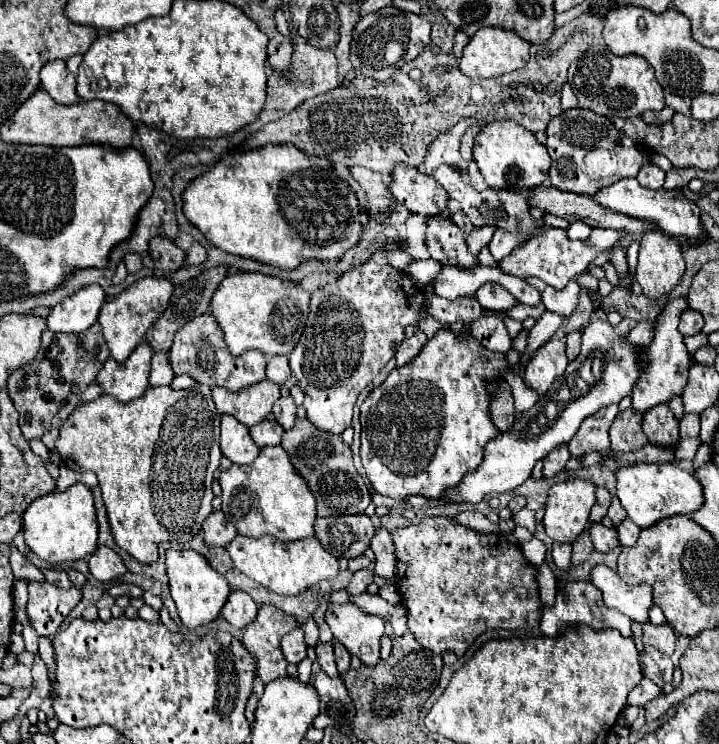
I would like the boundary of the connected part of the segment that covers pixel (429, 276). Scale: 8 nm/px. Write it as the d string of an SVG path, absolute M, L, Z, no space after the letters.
M429 259L429 261L413 261L413 263L409 263L403 269L403 273L409 275L411 281L417 287L425 287L425 285L429 285L433 281L433 277L437 277L439 269L441 269L441 263L435 263L433 259Z

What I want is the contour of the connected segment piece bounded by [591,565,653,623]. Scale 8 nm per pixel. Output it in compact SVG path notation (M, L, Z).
M597 565L593 569L591 583L603 593L603 603L607 607L625 613L637 623L649 621L649 609L653 605L653 589L649 585L631 587L607 565Z

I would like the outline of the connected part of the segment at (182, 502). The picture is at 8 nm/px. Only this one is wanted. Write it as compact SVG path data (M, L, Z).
M149 387L145 395L129 403L101 395L91 403L79 405L61 425L55 447L69 469L93 471L97 475L115 543L139 563L151 565L157 561L159 543L189 543L213 511L211 483L223 457L219 449L219 421L213 399L201 389L173 391L171 387Z

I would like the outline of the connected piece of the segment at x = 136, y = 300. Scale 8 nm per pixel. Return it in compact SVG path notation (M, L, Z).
M143 277L143 279L137 279L133 285L129 285L121 295L117 295L115 299L107 301L101 307L99 325L103 329L103 339L115 361L123 363L123 359L127 359L127 355L137 347L137 343L143 339L151 323L155 323L155 319L165 311L171 291L173 291L173 283L169 279Z

